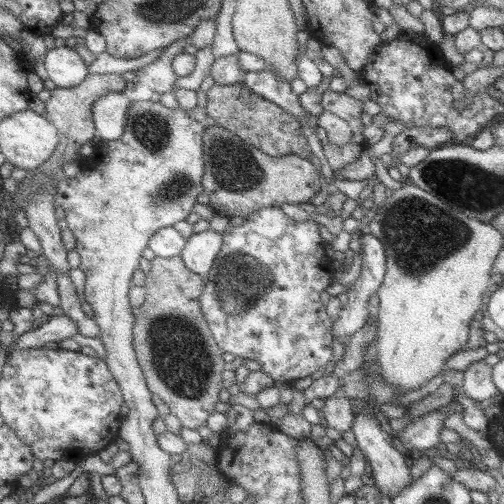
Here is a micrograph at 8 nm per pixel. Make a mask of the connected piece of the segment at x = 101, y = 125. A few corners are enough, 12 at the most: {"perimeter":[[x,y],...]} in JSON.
{"perimeter":[[110,92],[92,106],[94,134],[119,141],[130,98]]}

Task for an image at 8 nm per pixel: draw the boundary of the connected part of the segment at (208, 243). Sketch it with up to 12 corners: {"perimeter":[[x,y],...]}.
{"perimeter":[[206,229],[186,239],[179,257],[206,280],[223,233]]}

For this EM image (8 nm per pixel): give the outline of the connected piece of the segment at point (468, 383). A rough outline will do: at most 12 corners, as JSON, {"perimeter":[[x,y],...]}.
{"perimeter":[[474,361],[463,371],[463,395],[482,402],[498,394],[491,366]]}

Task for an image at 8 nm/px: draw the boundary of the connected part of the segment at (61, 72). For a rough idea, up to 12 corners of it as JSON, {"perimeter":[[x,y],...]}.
{"perimeter":[[66,46],[43,58],[57,88],[78,86],[89,74],[86,62]]}

